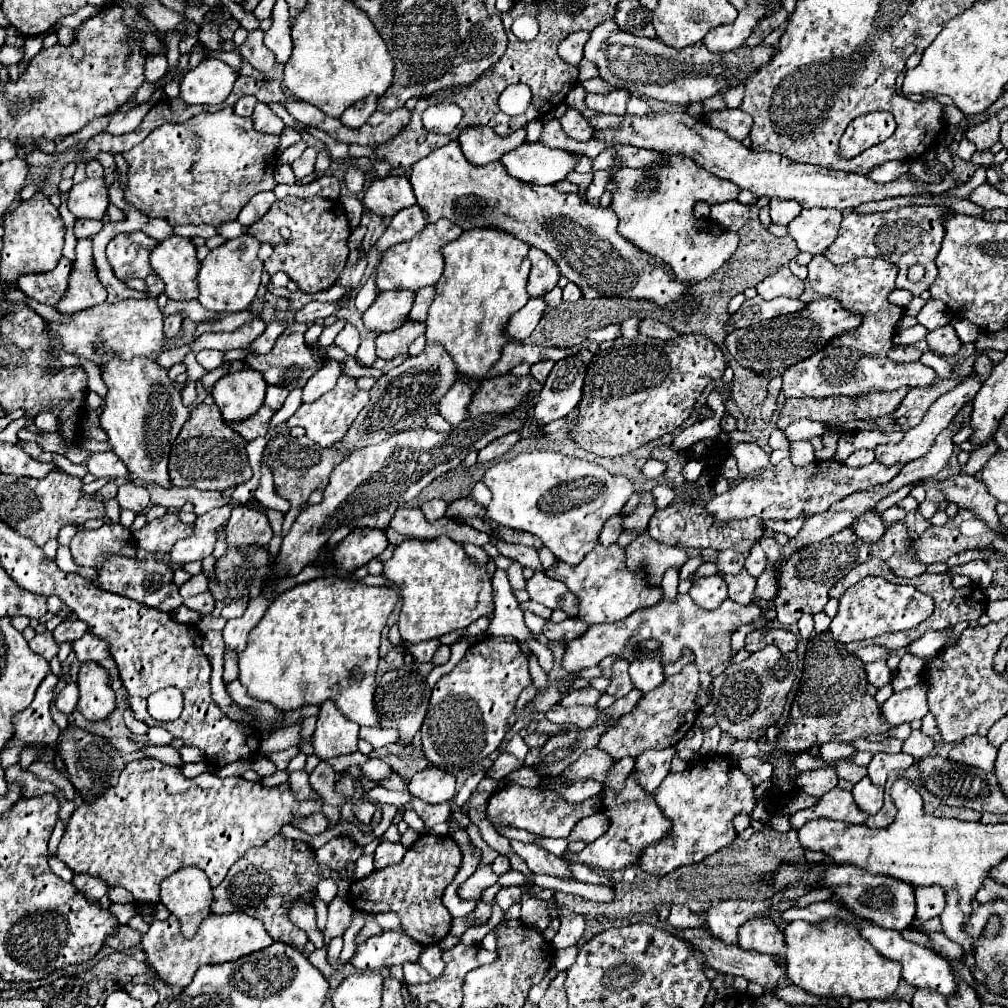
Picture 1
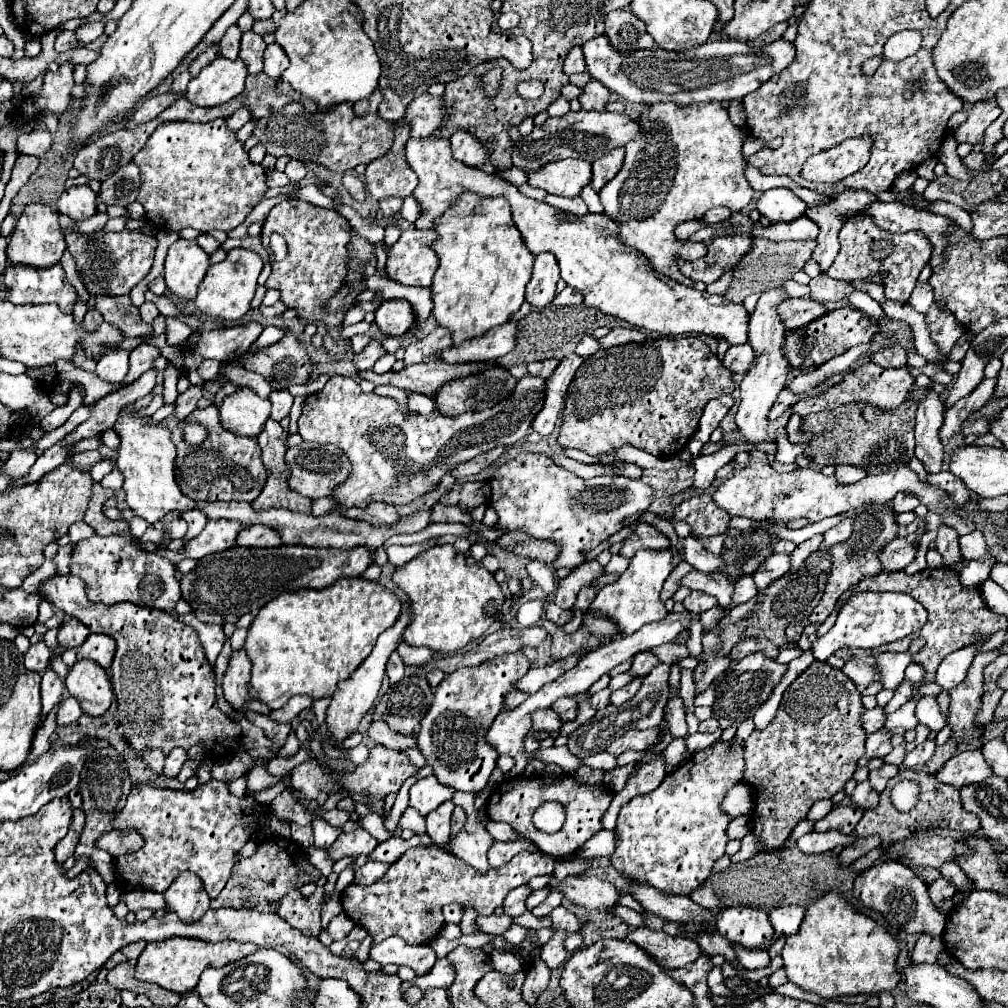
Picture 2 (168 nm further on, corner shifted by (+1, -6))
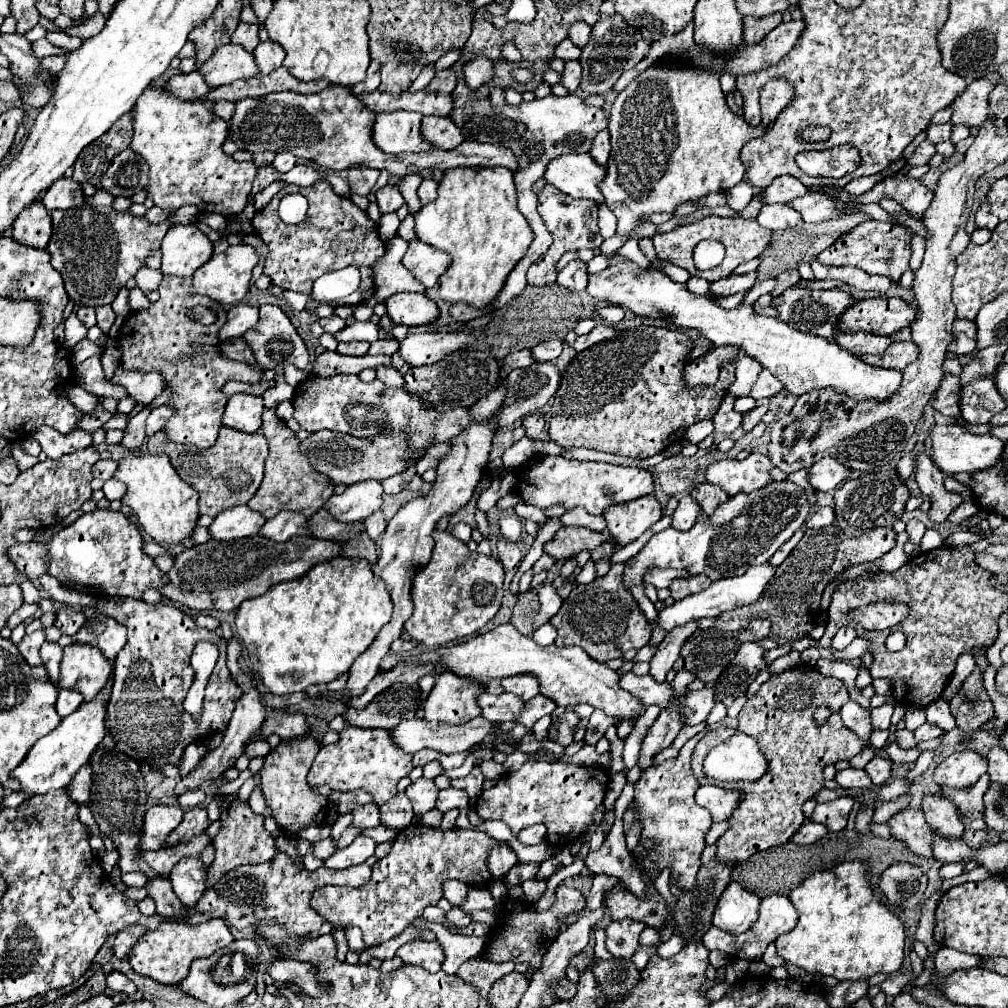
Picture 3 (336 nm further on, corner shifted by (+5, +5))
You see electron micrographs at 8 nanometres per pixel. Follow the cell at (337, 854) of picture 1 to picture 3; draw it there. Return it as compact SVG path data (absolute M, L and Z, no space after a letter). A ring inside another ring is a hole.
M370 803L370 805L362 805L358 809L354 809L354 827L358 829L368 829L368 827L378 827L380 825L380 813L378 813L378 805Z

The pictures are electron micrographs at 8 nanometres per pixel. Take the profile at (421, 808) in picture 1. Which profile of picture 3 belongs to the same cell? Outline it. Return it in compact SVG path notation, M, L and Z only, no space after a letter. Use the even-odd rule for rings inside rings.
M454 787L440 791L436 801L436 809L440 813L446 813L450 809L466 809L466 807L468 807L468 795L462 793L462 789L454 789Z

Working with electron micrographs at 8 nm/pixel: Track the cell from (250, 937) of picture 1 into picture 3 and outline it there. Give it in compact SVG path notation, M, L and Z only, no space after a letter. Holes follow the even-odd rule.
M210 919L200 925L186 925L186 923L174 923L166 921L164 925L158 925L154 931L146 931L142 939L138 939L128 955L128 961L132 969L138 975L146 975L158 983L180 983L172 979L180 979L180 975L188 975L190 963L198 957L208 957L216 949L226 947L232 943L232 933L226 927L222 919Z

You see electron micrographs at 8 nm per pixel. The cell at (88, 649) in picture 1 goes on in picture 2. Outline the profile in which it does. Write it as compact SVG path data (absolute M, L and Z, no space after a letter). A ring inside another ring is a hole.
M90 634L86 638L86 642L78 648L76 658L78 660L90 658L90 660L98 662L102 668L110 668L114 650L116 650L116 642L110 636L106 636L106 634Z

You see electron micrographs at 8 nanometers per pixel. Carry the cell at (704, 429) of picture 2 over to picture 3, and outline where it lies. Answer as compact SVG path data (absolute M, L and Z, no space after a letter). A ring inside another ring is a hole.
M744 355L736 363L736 381L728 389L728 393L734 393L738 397L744 397L746 393L750 393L750 387L754 385L754 381L756 381L756 377L758 377L760 371L762 371L762 365L758 361L754 361L752 357Z

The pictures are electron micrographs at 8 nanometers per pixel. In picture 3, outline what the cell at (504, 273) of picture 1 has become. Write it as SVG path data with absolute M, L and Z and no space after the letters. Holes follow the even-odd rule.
M458 167L444 173L442 181L438 183L438 197L432 203L424 205L414 217L418 239L452 255L450 269L440 277L440 299L446 299L450 303L464 301L478 309L484 309L500 293L508 273L526 255L534 237L526 217L522 217L522 213L518 211L516 197L518 191L514 185L514 171L506 167Z

